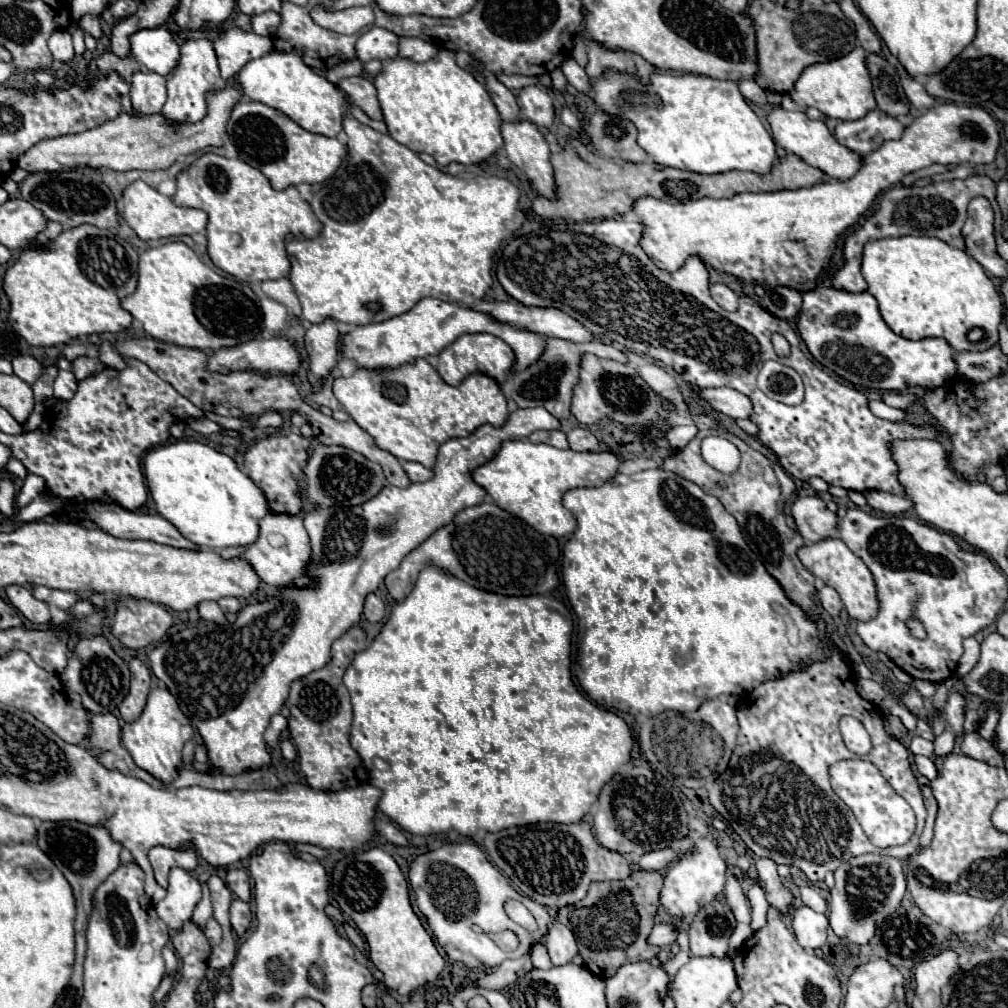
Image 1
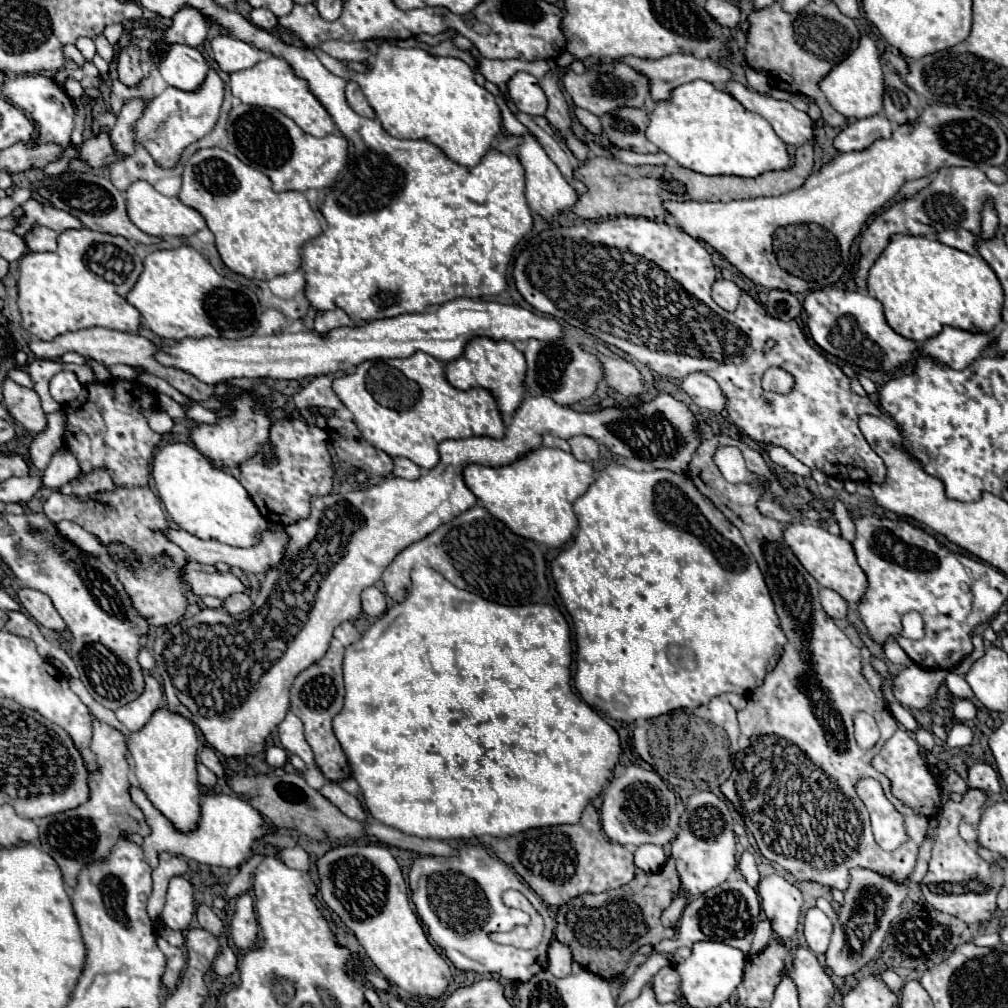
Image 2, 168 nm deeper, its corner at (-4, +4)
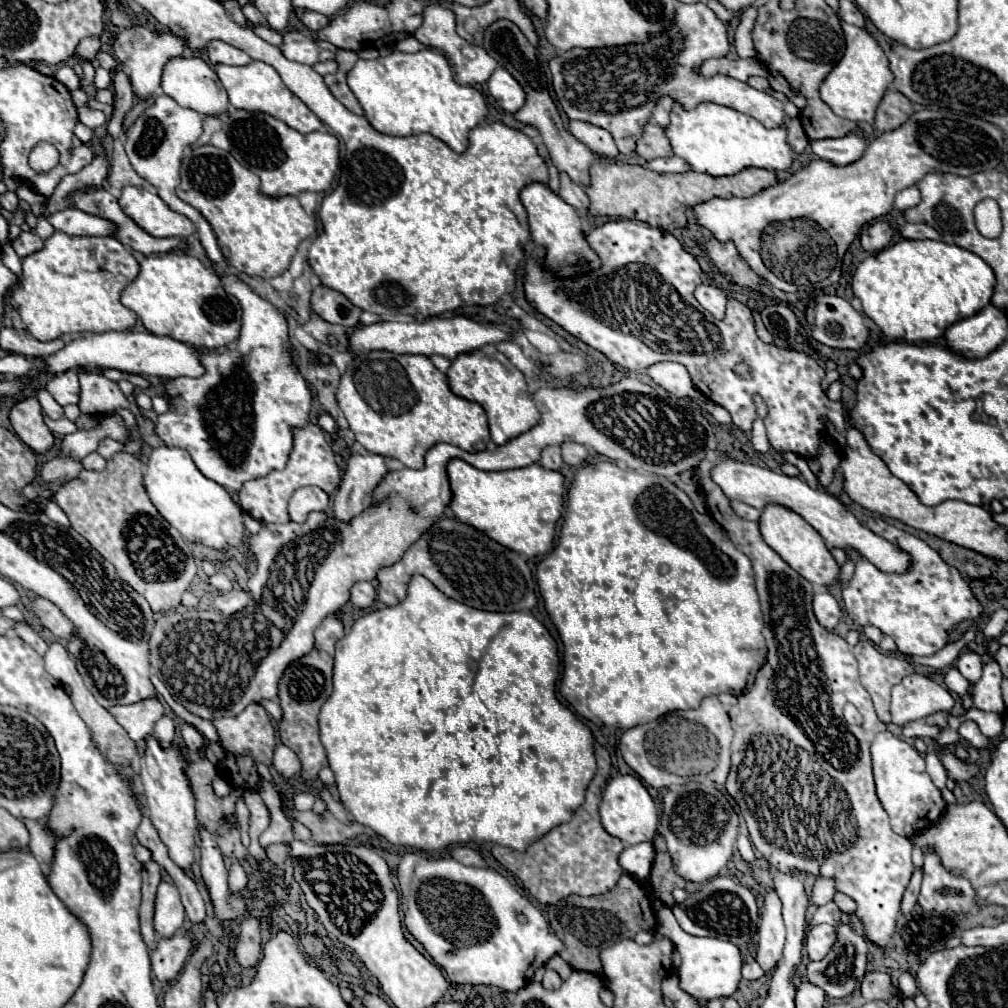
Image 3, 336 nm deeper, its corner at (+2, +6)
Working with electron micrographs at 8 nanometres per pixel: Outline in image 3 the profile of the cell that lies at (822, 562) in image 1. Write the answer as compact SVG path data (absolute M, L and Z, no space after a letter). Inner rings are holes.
M767 504L761 510L761 518L759 518L759 530L763 540L805 580L809 580L811 584L821 584L821 586L829 586L835 584L837 574L839 574L839 566L835 564L831 552L827 550L827 546L823 544L823 538L819 536L819 532L807 524L797 512L781 506L781 504Z

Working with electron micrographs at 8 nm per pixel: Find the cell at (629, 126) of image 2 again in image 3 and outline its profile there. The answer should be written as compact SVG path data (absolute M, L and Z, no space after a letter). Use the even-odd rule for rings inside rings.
M649 122L649 124L647 124L643 136L639 138L637 154L643 156L645 160L655 160L655 158L673 156L669 138L665 136L665 130L659 128L657 122Z

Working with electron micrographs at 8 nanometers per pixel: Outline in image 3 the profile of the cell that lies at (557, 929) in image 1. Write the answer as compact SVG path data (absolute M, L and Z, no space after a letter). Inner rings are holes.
M547 970L545 976L543 976L543 980L541 980L541 984L543 984L543 988L547 988L547 990L557 990L557 988L561 986L561 978L559 978L557 972Z

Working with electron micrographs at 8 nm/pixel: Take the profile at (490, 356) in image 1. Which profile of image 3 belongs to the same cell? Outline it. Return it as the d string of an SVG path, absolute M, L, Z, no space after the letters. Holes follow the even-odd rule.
M475 350L471 354L459 354L453 360L447 372L447 378L449 378L451 390L457 396L477 402L487 412L491 440L497 446L507 444L511 438L517 438L519 434L531 430L541 420L541 414L533 398L529 398L527 394L525 376L501 352L497 352L495 356L487 356L481 350Z

